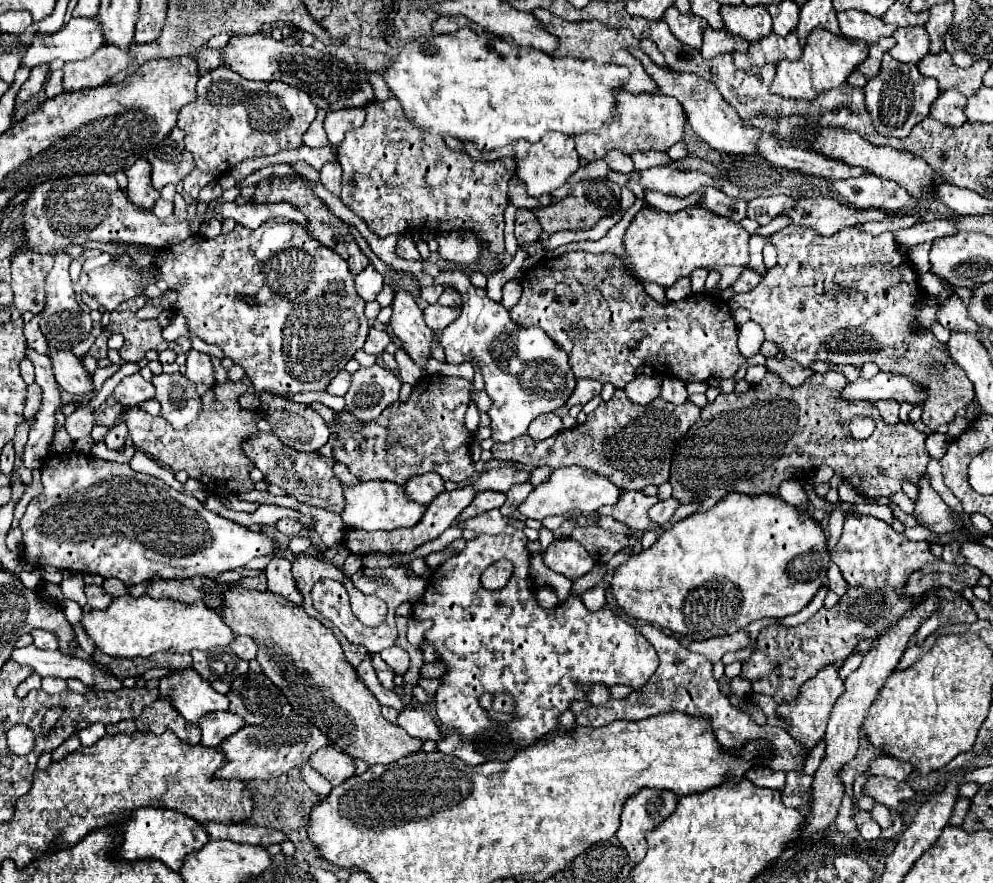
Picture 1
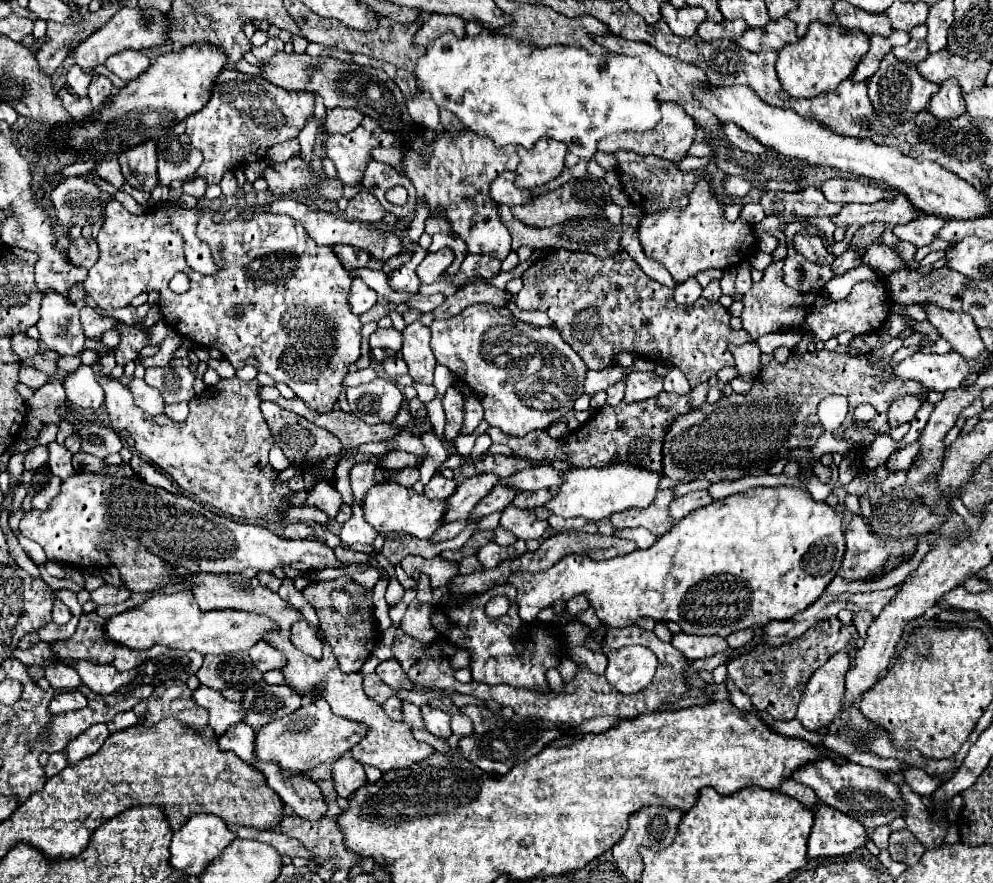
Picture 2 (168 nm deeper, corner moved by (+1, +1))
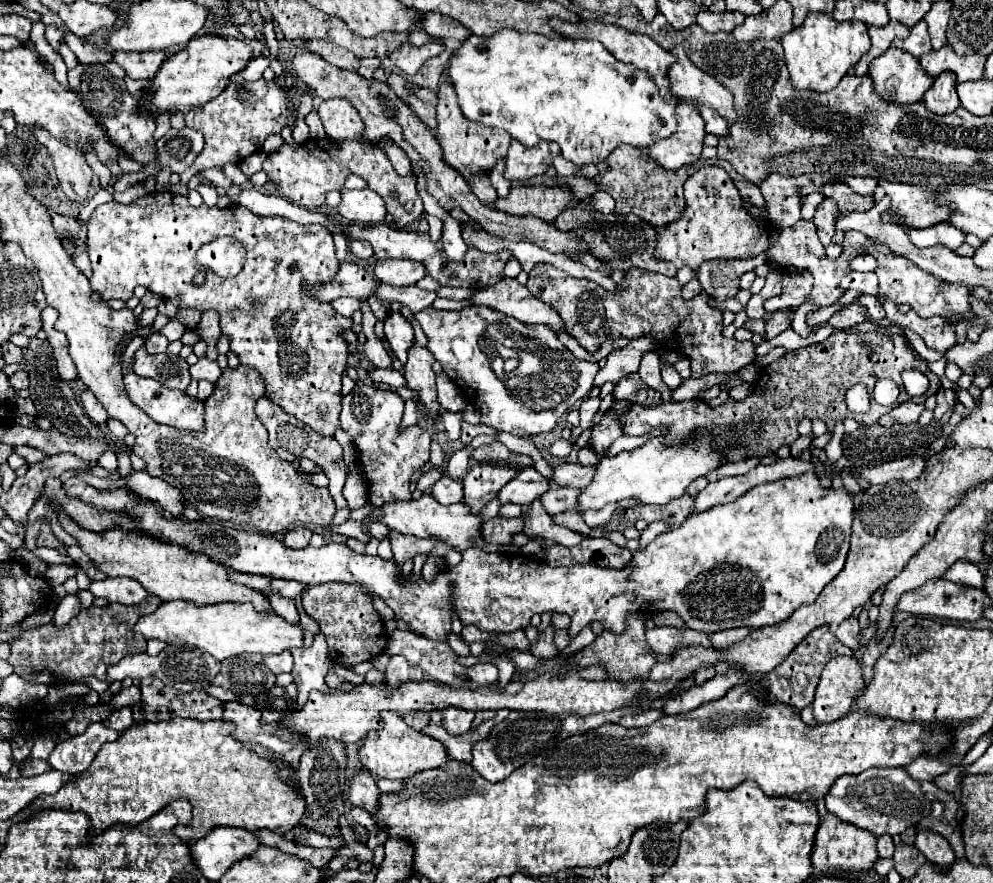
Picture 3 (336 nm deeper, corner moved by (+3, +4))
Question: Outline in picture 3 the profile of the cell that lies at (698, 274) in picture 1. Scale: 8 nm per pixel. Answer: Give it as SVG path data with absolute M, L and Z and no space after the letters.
M765 256L751 258L751 260L733 260L733 262L725 262L723 258L703 262L701 268L697 270L701 288L715 300L735 298L739 290L739 278L745 272L755 270L765 262L767 262Z

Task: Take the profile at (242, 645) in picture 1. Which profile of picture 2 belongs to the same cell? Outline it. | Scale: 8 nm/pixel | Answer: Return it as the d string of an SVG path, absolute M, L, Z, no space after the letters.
M257 641L251 649L249 649L249 657L253 659L253 665L259 671L271 671L271 669L281 669L287 659L281 651L273 649L271 645L267 645L265 641Z

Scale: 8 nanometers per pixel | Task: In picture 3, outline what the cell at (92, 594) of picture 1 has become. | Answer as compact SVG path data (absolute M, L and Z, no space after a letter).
M107 578L101 582L91 582L89 592L93 592L93 596L101 596L109 602L119 602L125 606L139 604L147 598L145 588L131 578Z

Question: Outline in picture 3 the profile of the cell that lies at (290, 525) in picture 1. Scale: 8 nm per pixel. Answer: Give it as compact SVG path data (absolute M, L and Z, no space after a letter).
M303 526L297 528L297 530L291 530L283 536L283 544L287 548L305 548L309 544L309 540L311 540L311 532Z

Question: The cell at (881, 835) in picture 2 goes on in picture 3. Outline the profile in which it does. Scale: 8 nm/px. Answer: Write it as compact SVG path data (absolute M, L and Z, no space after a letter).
M885 834L885 836L879 836L879 840L877 840L877 850L879 850L879 858L891 858L893 856L893 850L895 850L895 846L893 846L893 840Z

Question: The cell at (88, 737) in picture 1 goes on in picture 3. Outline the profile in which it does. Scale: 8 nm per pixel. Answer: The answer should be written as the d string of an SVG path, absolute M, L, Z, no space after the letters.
M97 722L85 730L81 736L71 736L69 740L55 746L55 750L49 754L47 764L53 770L67 772L67 774L79 774L89 768L95 754L105 742L115 742L119 738L117 730L107 728L105 724Z

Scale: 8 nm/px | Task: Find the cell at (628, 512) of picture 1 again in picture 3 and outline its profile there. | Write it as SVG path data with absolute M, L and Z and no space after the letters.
M699 478L695 480L685 496L665 504L665 506L637 506L637 508L631 508L623 514L625 520L629 522L635 522L635 520L647 520L647 522L657 522L657 520L663 520L667 522L669 526L681 526L687 516L693 512L693 498L697 498L697 494L709 484L707 478Z

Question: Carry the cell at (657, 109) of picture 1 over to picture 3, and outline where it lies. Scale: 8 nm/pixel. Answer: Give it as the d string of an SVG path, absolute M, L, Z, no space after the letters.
M679 102L677 122L677 132L671 138L659 140L649 148L649 156L669 170L697 162L705 138L705 120L695 104Z

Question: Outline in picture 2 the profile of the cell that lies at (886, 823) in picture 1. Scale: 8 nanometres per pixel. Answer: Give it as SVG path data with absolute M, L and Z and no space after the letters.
M899 829L891 831L887 851L895 861L903 861L905 865L915 865L915 861L921 859L925 847L915 839L913 833L909 833L909 829Z

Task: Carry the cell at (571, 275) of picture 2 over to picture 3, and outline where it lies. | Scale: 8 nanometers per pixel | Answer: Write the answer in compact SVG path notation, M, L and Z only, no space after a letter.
M537 264L531 272L529 272L529 282L527 288L529 292L541 300L551 304L561 318L565 320L567 332L587 350L587 352L597 352L601 342L605 338L639 338L647 332L655 332L657 340L662 342L662 346L668 350L675 350L683 356L687 356L691 360L691 370L693 370L693 378L701 378L707 374L719 374L719 372L737 372L741 368L745 368L747 364L751 364L755 360L755 346L753 342L737 342L735 338L725 338L721 334L723 328L723 314L719 310L713 310L707 300L707 294L699 294L693 300L683 300L681 298L681 284L677 282L677 278L667 278L663 274L655 274L655 272L647 272L647 270L639 270L639 268L631 268L621 283L623 287L618 287L617 292L607 292L605 288L589 282L589 280L579 280L573 276L567 276L563 270L557 270L549 264Z

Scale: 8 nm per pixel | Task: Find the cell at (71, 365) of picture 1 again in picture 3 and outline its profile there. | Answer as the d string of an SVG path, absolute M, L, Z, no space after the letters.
M85 390L85 392L81 394L81 404L83 404L83 408L85 408L85 414L87 414L93 422L105 424L105 422L109 420L107 410L101 406L101 402L93 396L91 390Z

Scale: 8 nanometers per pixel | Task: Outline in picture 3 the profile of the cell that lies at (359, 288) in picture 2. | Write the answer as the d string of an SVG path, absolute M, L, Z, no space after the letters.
M337 298L331 302L333 310L337 310L337 314L345 316L345 318L351 318L355 310L359 310L359 298Z

